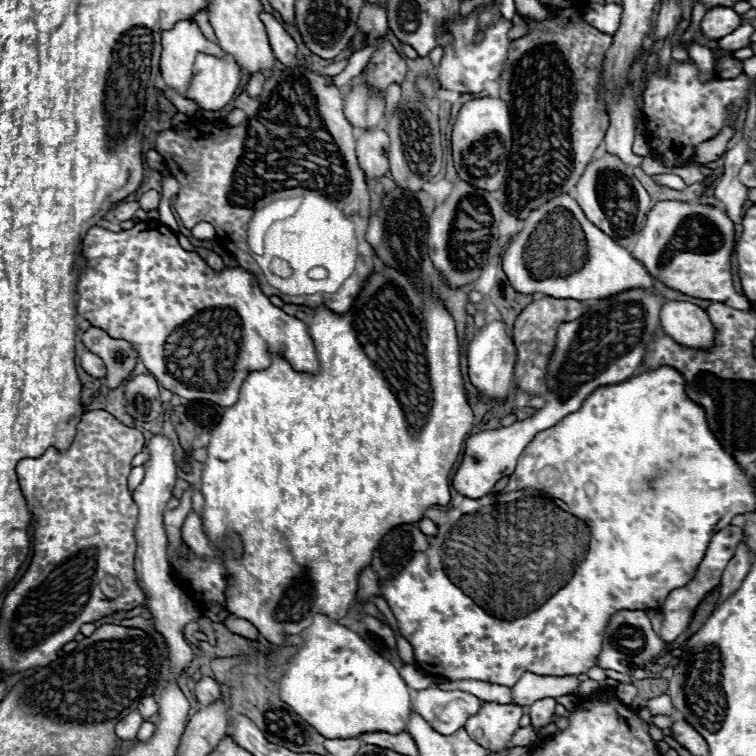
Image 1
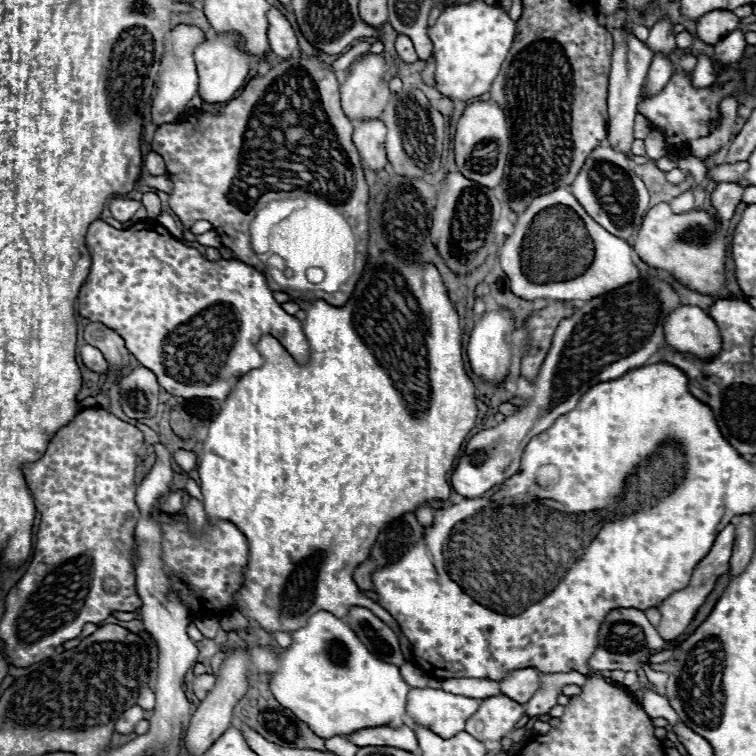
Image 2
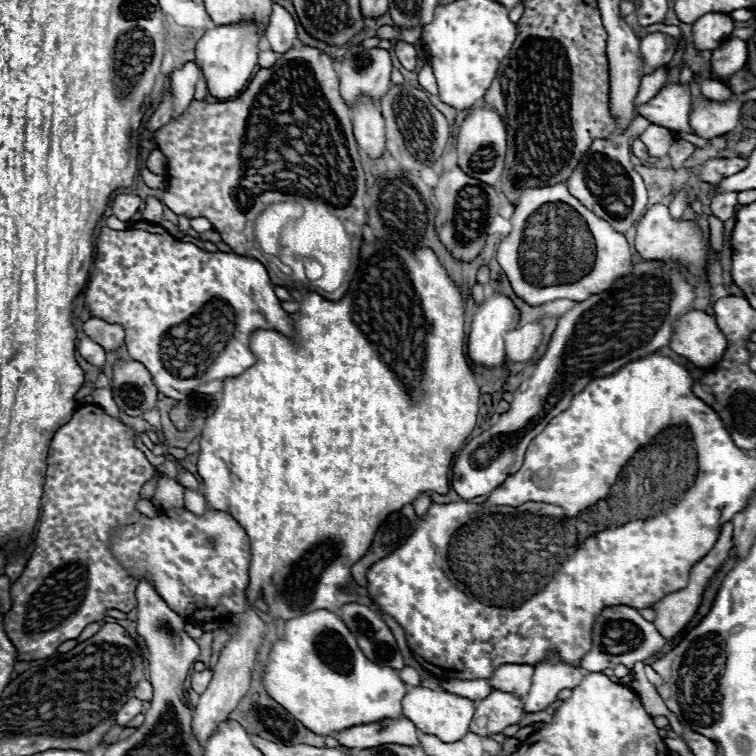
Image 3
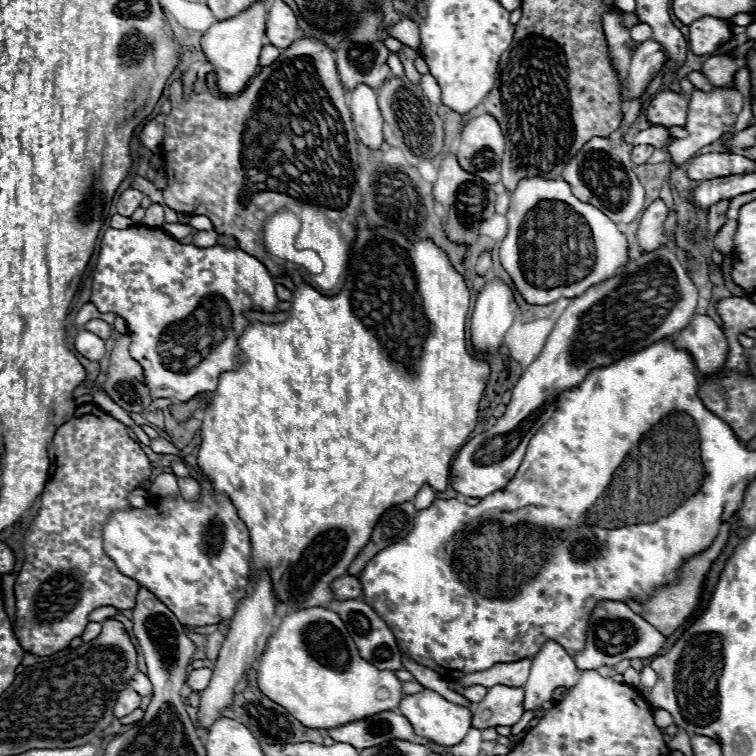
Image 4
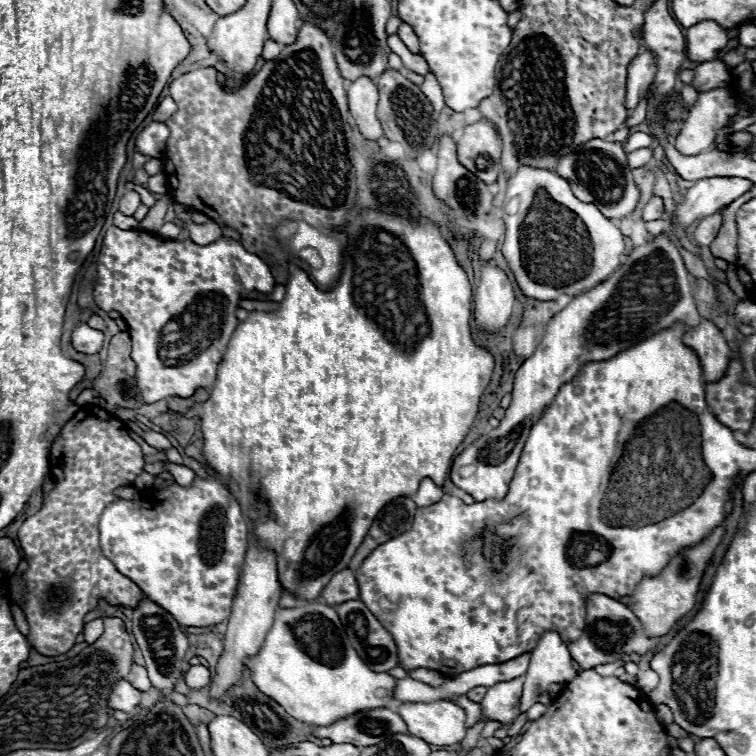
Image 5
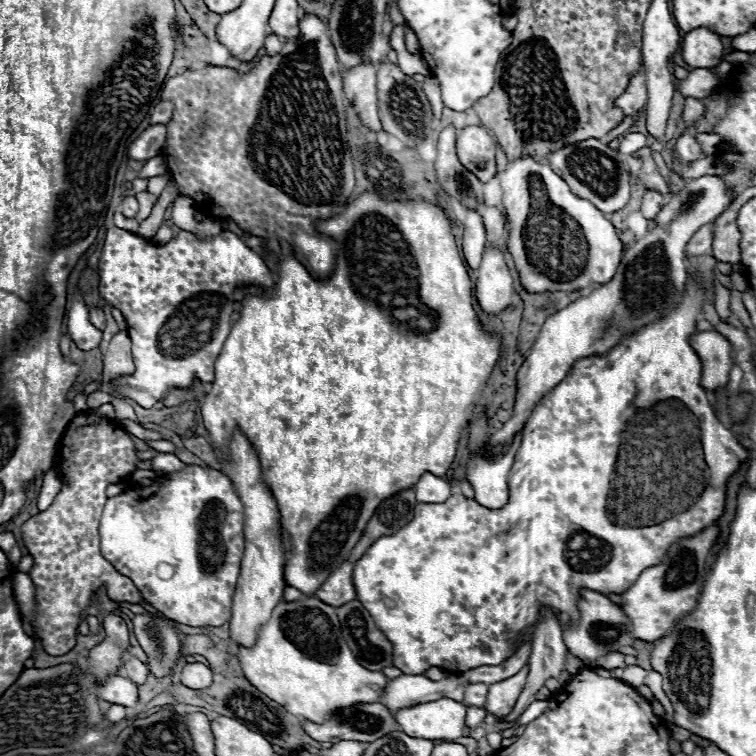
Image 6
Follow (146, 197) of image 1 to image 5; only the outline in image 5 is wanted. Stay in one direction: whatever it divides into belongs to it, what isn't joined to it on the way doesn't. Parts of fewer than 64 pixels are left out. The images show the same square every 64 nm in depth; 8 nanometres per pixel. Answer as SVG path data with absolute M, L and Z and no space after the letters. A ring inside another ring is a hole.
M156 202L150 212L146 214L146 218L138 224L140 230L146 230L146 232L158 232L158 228L164 224L164 214L166 214L166 202Z

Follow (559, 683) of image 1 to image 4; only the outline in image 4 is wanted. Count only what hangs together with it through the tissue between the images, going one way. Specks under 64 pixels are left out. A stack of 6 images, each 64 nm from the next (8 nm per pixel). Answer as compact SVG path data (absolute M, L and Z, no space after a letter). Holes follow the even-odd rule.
M520 660L520 662L500 662L492 666L486 672L476 672L468 674L458 680L458 684L482 684L486 688L492 688L496 684L516 684L516 688L524 688L528 682L530 674L530 660Z

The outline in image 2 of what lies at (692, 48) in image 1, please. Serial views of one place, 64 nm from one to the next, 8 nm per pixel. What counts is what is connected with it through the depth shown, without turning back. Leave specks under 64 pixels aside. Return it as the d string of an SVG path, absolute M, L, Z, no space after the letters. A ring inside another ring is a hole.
M698 54L696 60L698 60L698 64L696 64L694 72L692 72L692 84L696 88L710 86L716 80L716 68L714 68L712 60L706 54Z

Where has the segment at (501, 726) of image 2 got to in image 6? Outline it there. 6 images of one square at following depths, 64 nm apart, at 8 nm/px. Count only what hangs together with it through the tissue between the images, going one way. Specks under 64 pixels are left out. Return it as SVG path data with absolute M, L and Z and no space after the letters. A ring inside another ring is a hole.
M528 666L524 670L520 670L516 676L500 680L494 686L490 686L488 694L486 694L486 704L484 704L486 712L494 714L500 720L506 718L512 712L520 692L526 684L526 676L528 676Z

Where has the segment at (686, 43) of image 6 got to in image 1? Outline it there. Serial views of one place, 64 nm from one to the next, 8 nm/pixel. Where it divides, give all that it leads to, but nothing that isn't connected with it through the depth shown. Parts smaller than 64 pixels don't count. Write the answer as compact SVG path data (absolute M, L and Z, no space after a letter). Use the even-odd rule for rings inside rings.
M716 6L710 8L702 20L702 32L710 40L720 40L728 32L734 32L740 26L740 14L736 14L732 8Z

